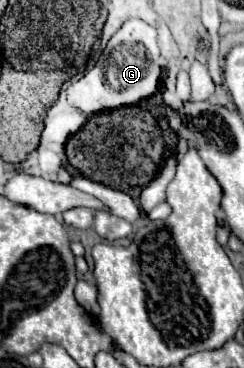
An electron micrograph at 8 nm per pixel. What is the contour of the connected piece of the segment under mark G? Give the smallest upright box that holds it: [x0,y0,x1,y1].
[68,19,160,115]

